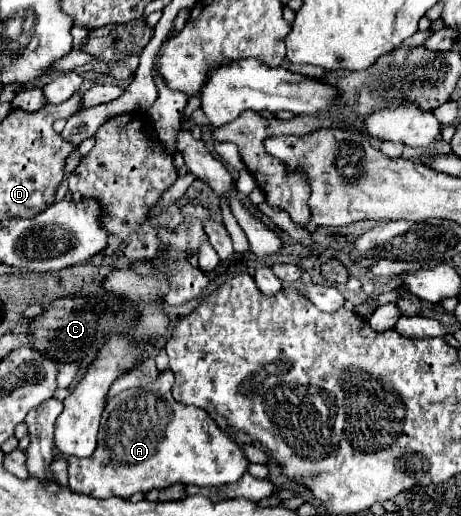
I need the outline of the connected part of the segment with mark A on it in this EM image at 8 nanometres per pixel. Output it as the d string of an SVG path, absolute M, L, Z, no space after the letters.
M167 370L159 374L153 384L141 388L129 388L111 398L101 416L99 444L89 458L65 458L69 462L69 488L79 494L95 498L129 498L135 492L161 490L171 484L197 484L197 486L223 486L237 482L249 466L241 446L223 432L215 420L197 406L181 406L171 396L173 374Z

